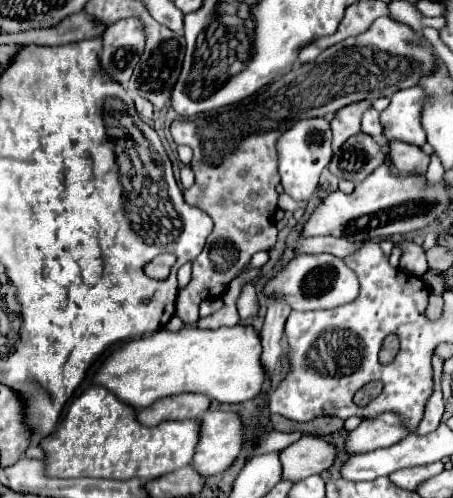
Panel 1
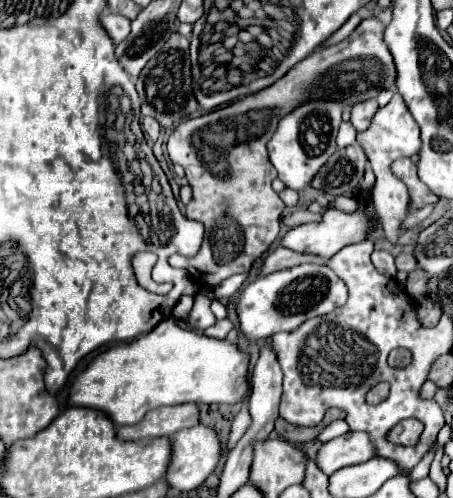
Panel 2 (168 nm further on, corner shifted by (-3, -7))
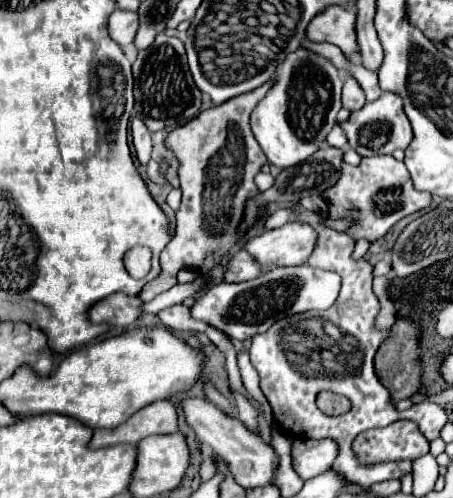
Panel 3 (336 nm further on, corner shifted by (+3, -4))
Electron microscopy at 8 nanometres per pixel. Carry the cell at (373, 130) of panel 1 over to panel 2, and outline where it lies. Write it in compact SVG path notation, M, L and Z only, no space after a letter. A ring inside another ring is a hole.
M364 100L360 104L354 104L350 108L350 114L352 114L350 122L354 124L354 128L358 132L362 132L362 130L366 130L370 126L370 120L374 118L376 110L378 110L378 102L376 100Z

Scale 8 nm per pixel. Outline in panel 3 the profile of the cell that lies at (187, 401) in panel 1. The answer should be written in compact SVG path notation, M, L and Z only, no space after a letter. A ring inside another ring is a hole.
M154 401L134 413L126 423L116 429L96 429L92 437L92 447L110 447L116 443L138 443L148 435L176 433L178 413L170 401Z

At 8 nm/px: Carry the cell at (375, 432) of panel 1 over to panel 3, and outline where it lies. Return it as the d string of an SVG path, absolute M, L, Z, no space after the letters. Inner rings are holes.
M296 439L292 443L292 467L302 479L316 477L332 467L338 449L334 439Z

